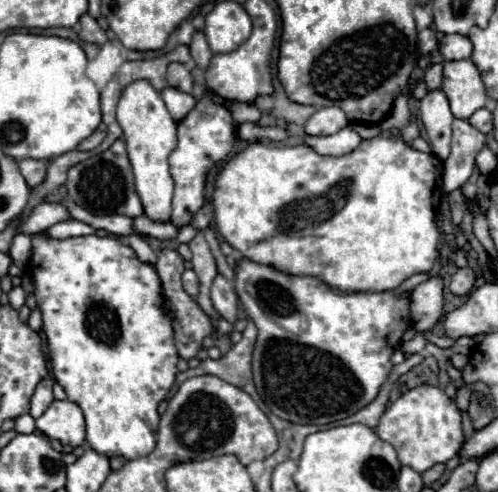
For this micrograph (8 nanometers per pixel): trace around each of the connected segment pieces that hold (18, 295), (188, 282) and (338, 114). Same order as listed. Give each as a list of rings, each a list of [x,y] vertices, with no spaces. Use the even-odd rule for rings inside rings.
[[[20,285],[18,287],[12,287],[10,293],[8,293],[8,297],[10,297],[10,305],[14,309],[20,309],[24,305],[24,301],[26,301],[26,293],[24,293],[24,289]]]
[[[186,269],[186,271],[184,271],[184,275],[182,275],[182,285],[184,285],[184,291],[186,291],[188,295],[192,295],[192,297],[198,295],[198,277],[196,277],[196,273],[194,273],[192,269]]]
[[[322,107],[306,121],[304,131],[306,135],[334,135],[346,125],[346,113],[340,107]]]

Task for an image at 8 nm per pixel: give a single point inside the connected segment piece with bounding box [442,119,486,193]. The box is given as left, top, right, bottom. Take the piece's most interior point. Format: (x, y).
(466, 141)

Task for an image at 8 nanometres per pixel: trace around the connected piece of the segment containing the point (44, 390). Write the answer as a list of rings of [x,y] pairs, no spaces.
[[[44,377],[44,379],[38,383],[38,387],[36,387],[36,391],[34,391],[32,399],[30,399],[30,415],[32,415],[34,419],[40,417],[40,415],[48,409],[48,405],[54,401],[52,385],[54,385],[54,379],[52,379],[52,377]]]

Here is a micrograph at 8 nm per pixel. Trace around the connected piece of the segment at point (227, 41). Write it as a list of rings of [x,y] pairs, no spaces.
[[[220,1],[206,15],[204,33],[214,53],[230,53],[250,37],[252,21],[236,1]]]

